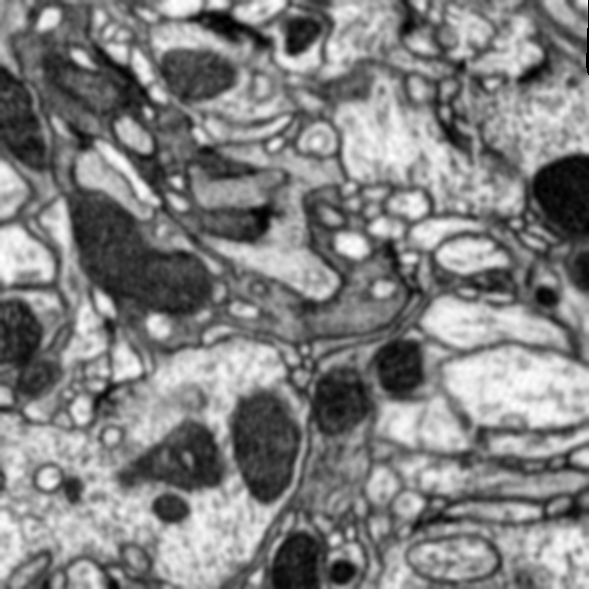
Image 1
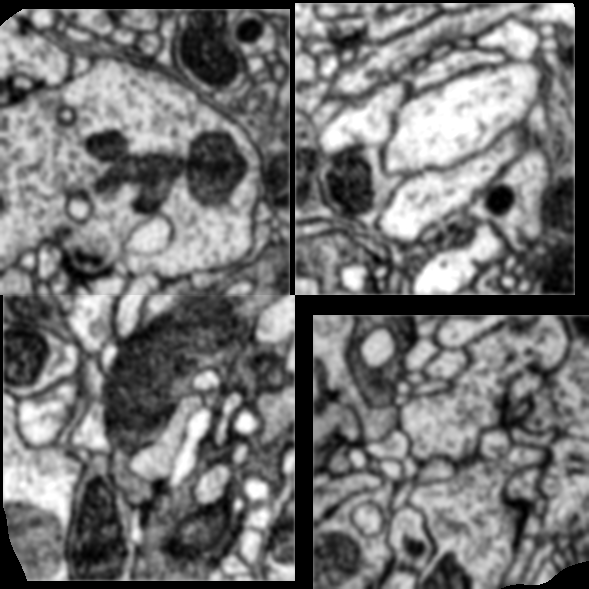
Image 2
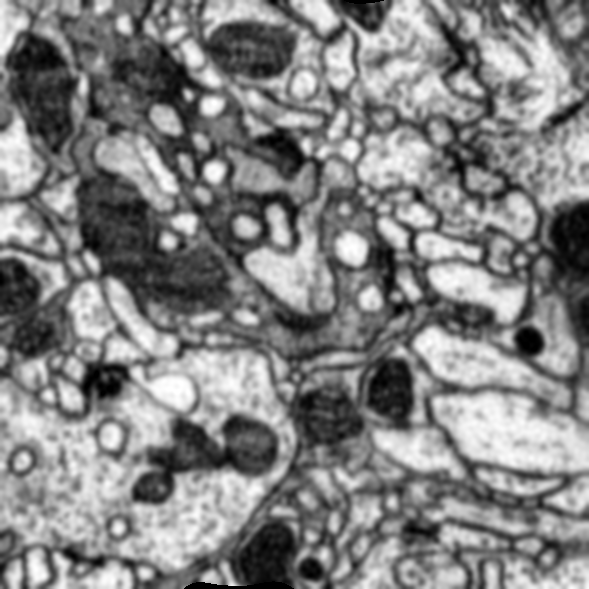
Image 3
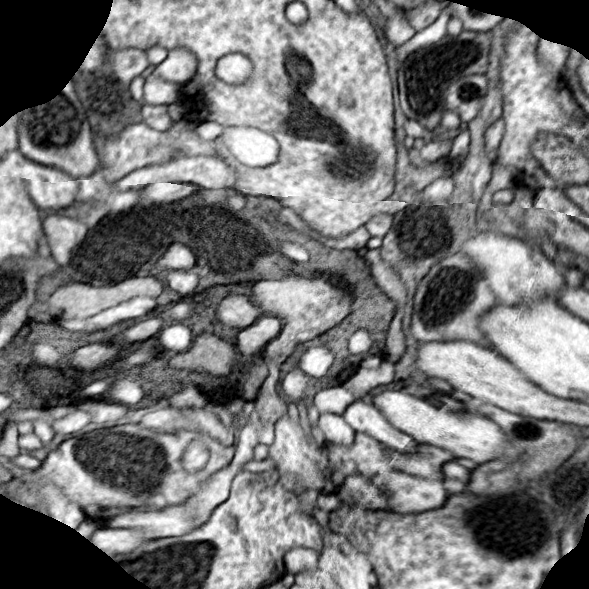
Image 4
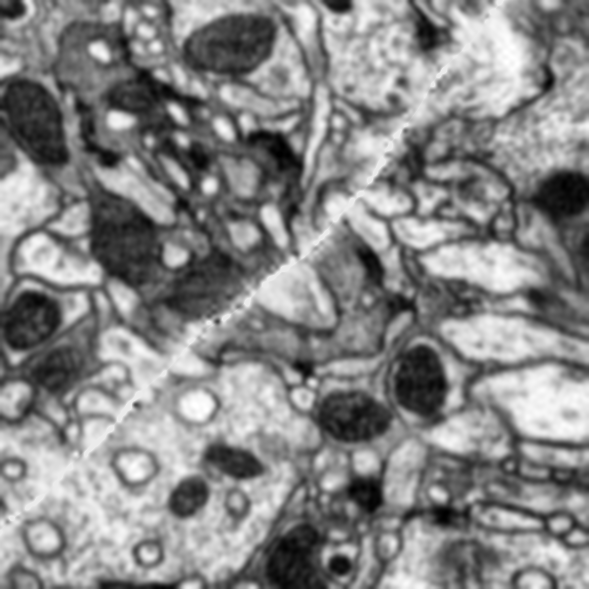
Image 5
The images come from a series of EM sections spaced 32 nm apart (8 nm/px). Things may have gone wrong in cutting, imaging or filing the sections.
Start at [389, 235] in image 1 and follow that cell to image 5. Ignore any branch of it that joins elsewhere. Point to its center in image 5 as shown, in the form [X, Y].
[374, 234]

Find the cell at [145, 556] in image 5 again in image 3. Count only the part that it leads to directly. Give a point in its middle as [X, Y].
[117, 527]

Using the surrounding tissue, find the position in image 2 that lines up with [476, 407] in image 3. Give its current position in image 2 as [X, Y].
[433, 148]

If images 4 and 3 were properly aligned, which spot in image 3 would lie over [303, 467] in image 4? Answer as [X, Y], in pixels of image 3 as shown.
[413, 157]

